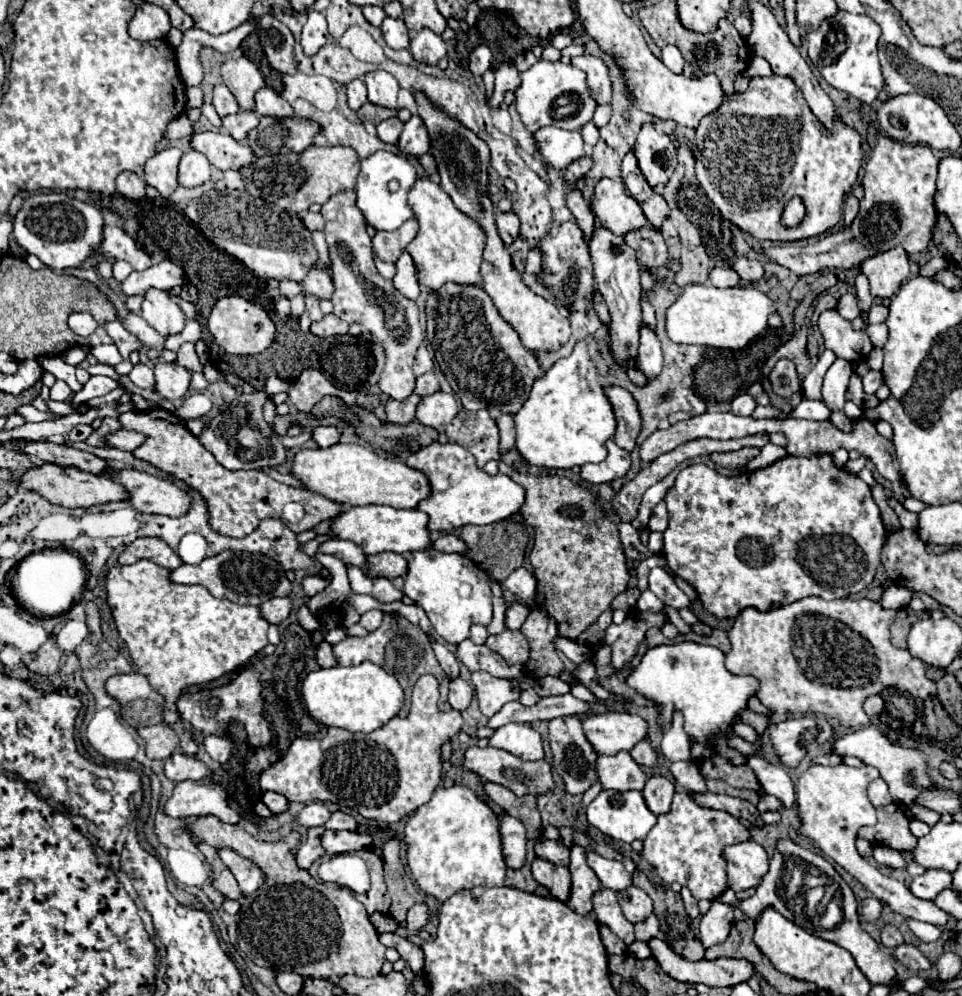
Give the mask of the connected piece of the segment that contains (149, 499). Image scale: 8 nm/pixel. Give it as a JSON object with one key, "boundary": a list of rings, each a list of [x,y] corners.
{"boundary":[[[111,468],[107,470],[107,476],[121,482],[129,490],[129,502],[139,512],[185,516],[187,508],[191,508],[193,498],[187,494],[187,490],[161,476],[151,476],[131,468]]]}

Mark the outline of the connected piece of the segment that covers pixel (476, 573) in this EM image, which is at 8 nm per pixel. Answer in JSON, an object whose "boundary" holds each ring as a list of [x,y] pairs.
{"boundary":[[[433,548],[413,552],[409,558],[409,572],[403,586],[405,596],[419,604],[429,616],[435,634],[445,642],[459,644],[469,636],[471,624],[489,624],[491,622],[491,588],[485,570],[461,554],[445,554]]]}

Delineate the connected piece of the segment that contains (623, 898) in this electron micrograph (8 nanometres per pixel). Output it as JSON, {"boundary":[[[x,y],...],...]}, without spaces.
{"boundary":[[[629,886],[623,892],[617,892],[617,898],[619,898],[619,904],[623,908],[625,918],[633,924],[645,920],[653,912],[653,900],[641,888]]]}

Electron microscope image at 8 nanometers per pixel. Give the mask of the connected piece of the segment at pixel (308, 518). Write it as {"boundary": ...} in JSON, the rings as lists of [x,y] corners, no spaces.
{"boundary":[[[159,406],[149,408],[149,410],[125,412],[119,416],[119,422],[123,428],[137,430],[147,436],[147,440],[137,450],[133,450],[135,458],[151,462],[153,466],[173,474],[175,478],[181,478],[191,488],[195,488],[203,494],[209,514],[211,514],[211,526],[215,532],[219,532],[223,536],[231,536],[231,538],[249,536],[253,530],[257,530],[261,520],[281,518],[283,506],[287,502],[299,502],[305,506],[305,518],[301,522],[297,522],[297,524],[287,522],[287,526],[293,532],[311,530],[321,520],[331,520],[331,518],[339,516],[339,512],[343,512],[341,504],[335,504],[333,500],[327,500],[325,496],[319,496],[317,492],[311,492],[307,488],[285,486],[261,470],[247,470],[247,472],[245,470],[239,470],[239,472],[225,470],[221,464],[217,464],[213,454],[207,452],[207,448],[203,448],[199,438],[187,430],[183,420],[175,418],[171,412],[167,412]]]}

